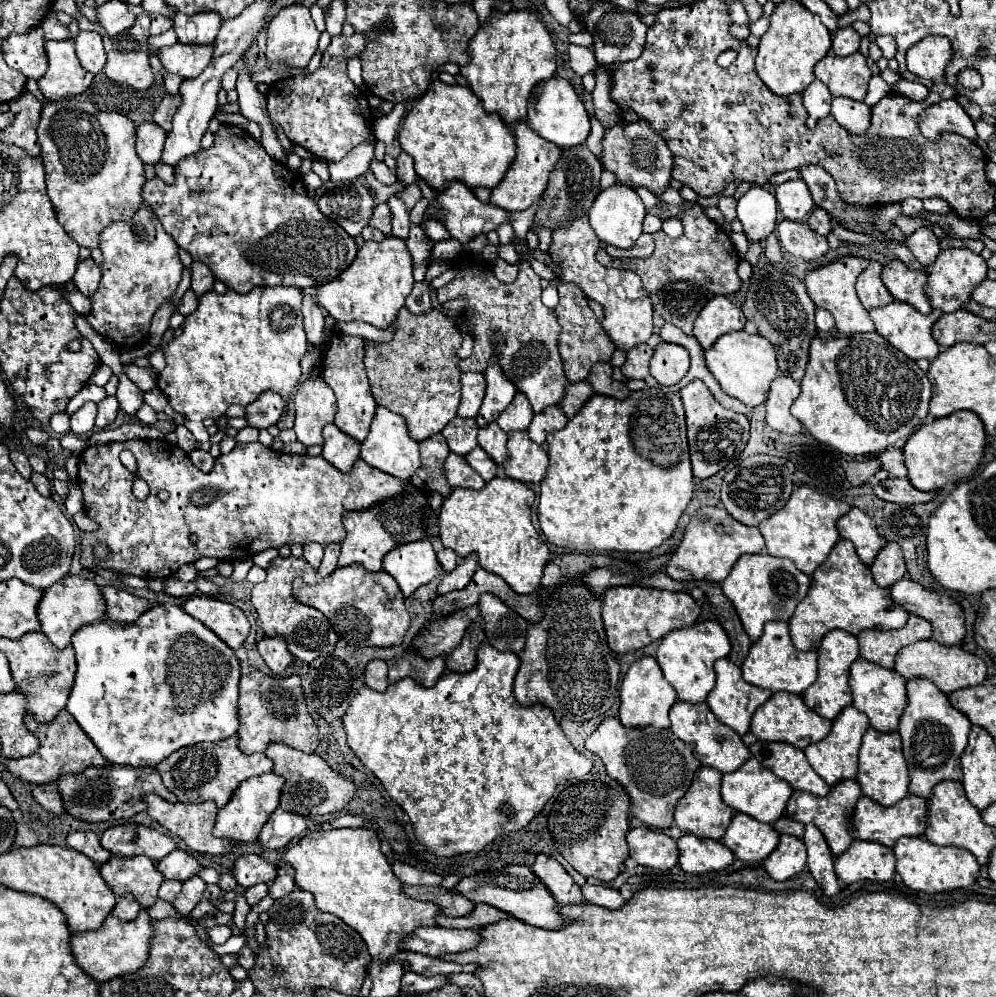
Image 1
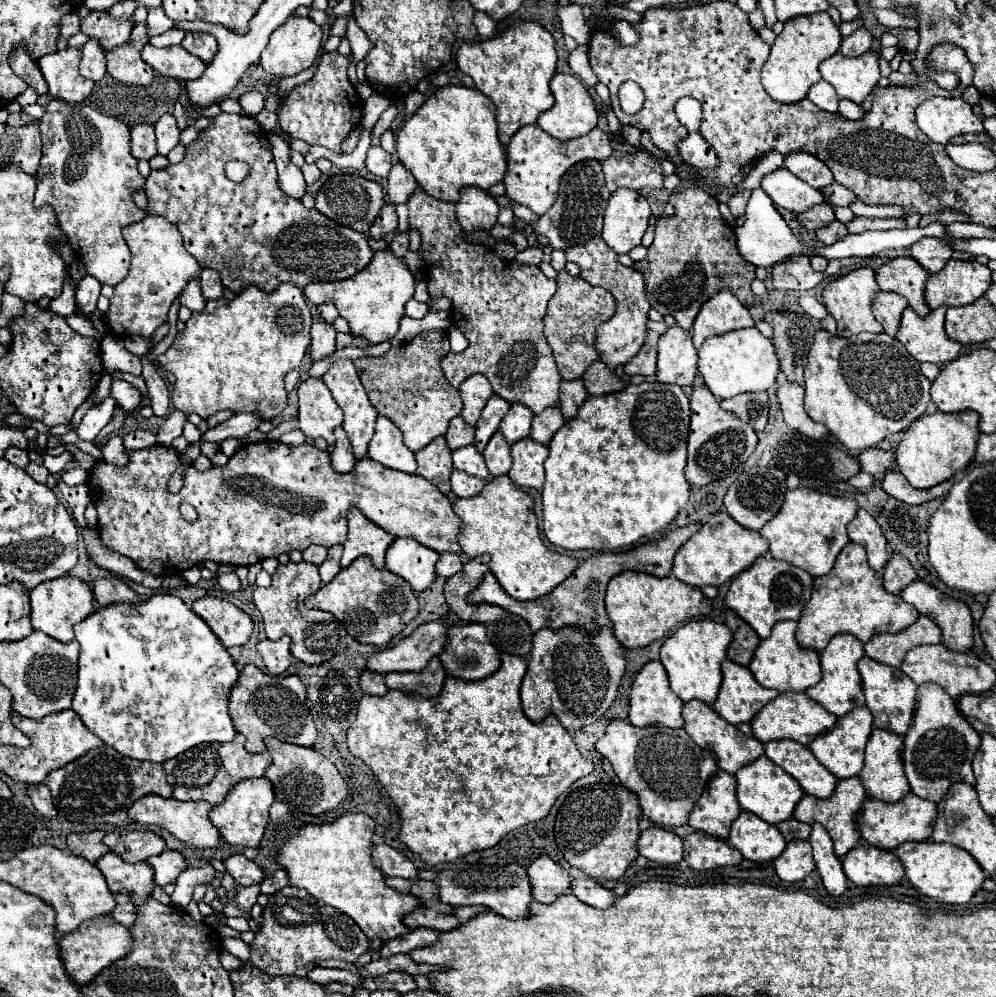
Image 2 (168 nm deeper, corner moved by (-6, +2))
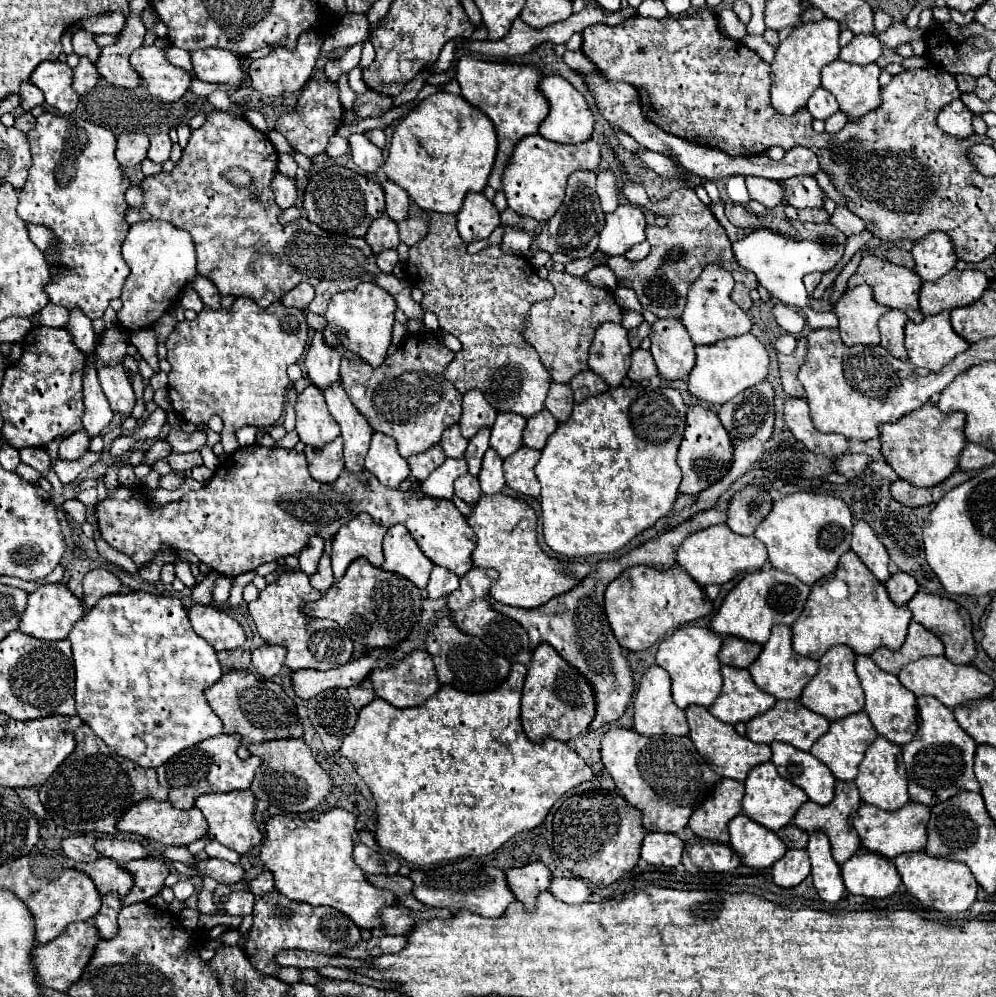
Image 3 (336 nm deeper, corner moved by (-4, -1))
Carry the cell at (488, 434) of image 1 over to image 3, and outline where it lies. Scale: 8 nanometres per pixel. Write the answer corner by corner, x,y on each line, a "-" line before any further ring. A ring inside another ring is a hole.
491,448
483,456
483,466
481,466
481,472
479,472
479,482
481,482
481,492
483,494
497,494
505,486
503,460

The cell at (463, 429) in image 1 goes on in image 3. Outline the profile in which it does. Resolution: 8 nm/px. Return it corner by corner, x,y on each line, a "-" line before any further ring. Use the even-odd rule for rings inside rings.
453,424
451,428
447,428
447,430
443,432
441,448
443,448
443,452
445,452
447,458
463,458
467,444
469,444
469,442
461,436
457,424

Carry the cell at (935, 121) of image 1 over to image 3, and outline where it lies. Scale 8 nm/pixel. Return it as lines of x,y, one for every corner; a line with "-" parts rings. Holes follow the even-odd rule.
955,100
941,110
941,114
937,116
937,126
951,136
969,138
973,134
971,120
973,120
973,112
961,100

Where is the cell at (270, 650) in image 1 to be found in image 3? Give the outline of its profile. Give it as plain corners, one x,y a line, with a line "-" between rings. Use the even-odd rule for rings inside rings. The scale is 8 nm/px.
263,644
261,648
251,652
251,662
263,678
273,678
281,670
283,660
285,660
285,648
283,646

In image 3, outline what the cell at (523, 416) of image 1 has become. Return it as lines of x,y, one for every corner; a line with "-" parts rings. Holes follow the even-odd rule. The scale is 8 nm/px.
501,412
497,414
497,420
491,428
491,440
489,446
501,456
507,458
511,456
515,450
519,450
523,446
521,442
521,434
525,428
525,418
519,414
511,414
511,412

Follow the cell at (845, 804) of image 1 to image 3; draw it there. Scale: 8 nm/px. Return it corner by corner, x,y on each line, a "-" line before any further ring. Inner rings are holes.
837,782
835,784
835,798
833,802
821,806
821,804
815,804
815,802
805,802
799,812
795,814
793,818
793,824
799,826
801,830
805,832
815,832
815,830
821,830
823,834
827,834
829,842
831,842
831,848
833,848
833,858
837,864
843,864
847,862
847,858
851,858
857,848
859,848
859,836
855,832
855,828
851,826
851,820
855,816
855,812
859,810
861,806
861,798
859,798
859,790
855,786
855,782

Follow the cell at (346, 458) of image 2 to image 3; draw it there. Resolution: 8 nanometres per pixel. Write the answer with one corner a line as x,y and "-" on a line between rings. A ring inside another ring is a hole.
337,436
333,442
323,446
319,452
305,448
305,456
309,462
309,472
313,480
331,484
343,472
343,438

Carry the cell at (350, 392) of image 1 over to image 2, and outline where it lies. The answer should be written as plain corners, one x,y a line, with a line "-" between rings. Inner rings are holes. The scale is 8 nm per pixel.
337,359
333,363
333,367
323,375
323,381
325,385
331,389
335,401
339,403
339,407
343,409
345,413
345,421
343,421
343,429
353,445
353,453
357,459
363,459
367,455
367,447
369,447
369,441
373,437
373,431
375,431
375,419
377,419
377,409
369,403
369,397
367,397
367,391
363,389
361,385
361,379
357,375
357,369
353,365
353,359

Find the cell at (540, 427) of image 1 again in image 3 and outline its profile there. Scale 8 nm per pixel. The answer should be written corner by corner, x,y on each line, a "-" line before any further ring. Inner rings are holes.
541,410
539,414
527,418
527,426
523,430
523,444
535,450
543,450
549,434
555,428
557,428
557,420
547,410

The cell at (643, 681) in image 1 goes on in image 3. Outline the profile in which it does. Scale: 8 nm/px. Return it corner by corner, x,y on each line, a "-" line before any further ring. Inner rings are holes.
651,666
641,678
641,684
635,696
635,730
643,736
655,736
655,734
687,736
689,734
685,712
675,706
671,698
669,674
661,666

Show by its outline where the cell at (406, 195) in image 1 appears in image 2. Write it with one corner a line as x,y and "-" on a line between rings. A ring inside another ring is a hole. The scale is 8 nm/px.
421,187
409,197
409,225
421,231
421,259
425,261
429,273
429,293
431,297
449,297
453,301
455,325
469,339
469,347
463,353
447,353
441,361
441,369
453,387
459,387
463,379
473,373
481,373
489,379
493,391
507,399
509,403
525,403
533,413
541,413
547,407
559,403
561,375
553,359
551,347
543,335
543,317
547,313
547,303
555,293
555,281
547,279
537,265
519,265
517,261
499,259
491,249
479,243
467,243
461,235
461,227
455,219
455,203
441,203
427,195

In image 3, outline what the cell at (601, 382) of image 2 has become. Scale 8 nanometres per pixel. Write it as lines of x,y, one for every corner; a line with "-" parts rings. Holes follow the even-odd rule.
585,370
583,374
577,374
575,378
571,378
569,386
573,388
573,396
575,396
575,404
583,402
589,396
597,396
603,394
609,386
591,370

